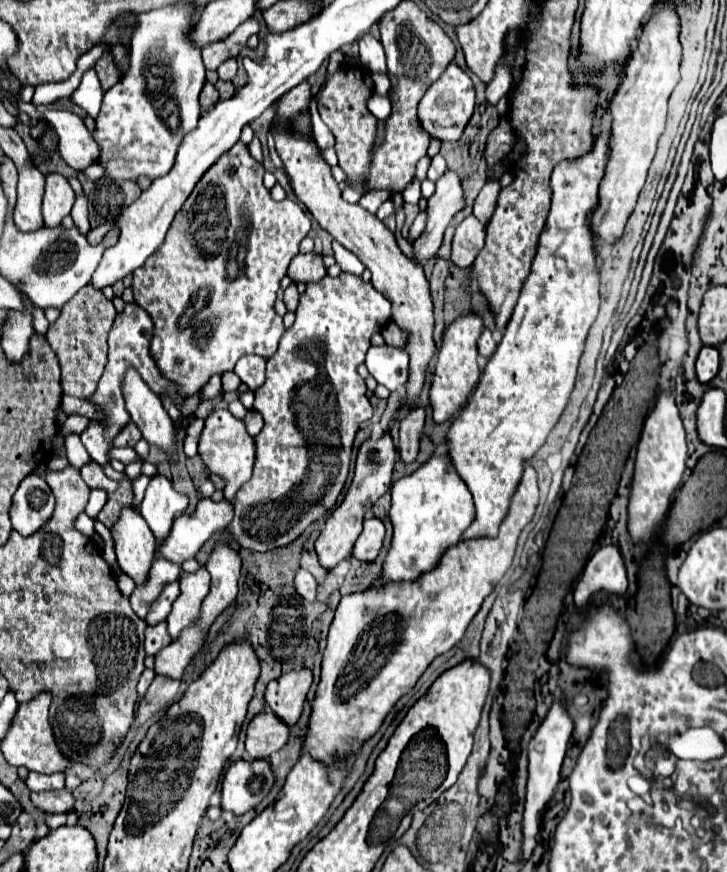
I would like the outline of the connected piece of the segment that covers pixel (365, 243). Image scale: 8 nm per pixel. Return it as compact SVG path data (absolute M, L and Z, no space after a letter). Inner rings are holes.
M283 130L275 132L275 146L283 160L283 168L291 180L291 188L295 196L307 206L307 210L313 214L313 218L319 222L323 230L327 230L337 242L341 242L347 250L355 252L359 260L371 270L373 274L373 286L379 290L385 298L389 298L393 306L391 320L407 332L405 352L409 354L409 380L405 384L405 404L411 408L415 400L419 398L425 378L431 366L431 360L437 352L437 344L433 340L433 296L429 290L429 282L425 278L425 272L419 264L409 260L397 246L395 234L371 212L361 208L359 204L347 204L341 200L341 190L337 182L331 176L329 166L319 158L319 148L315 144L309 144L307 140L301 140L293 132L285 134Z

